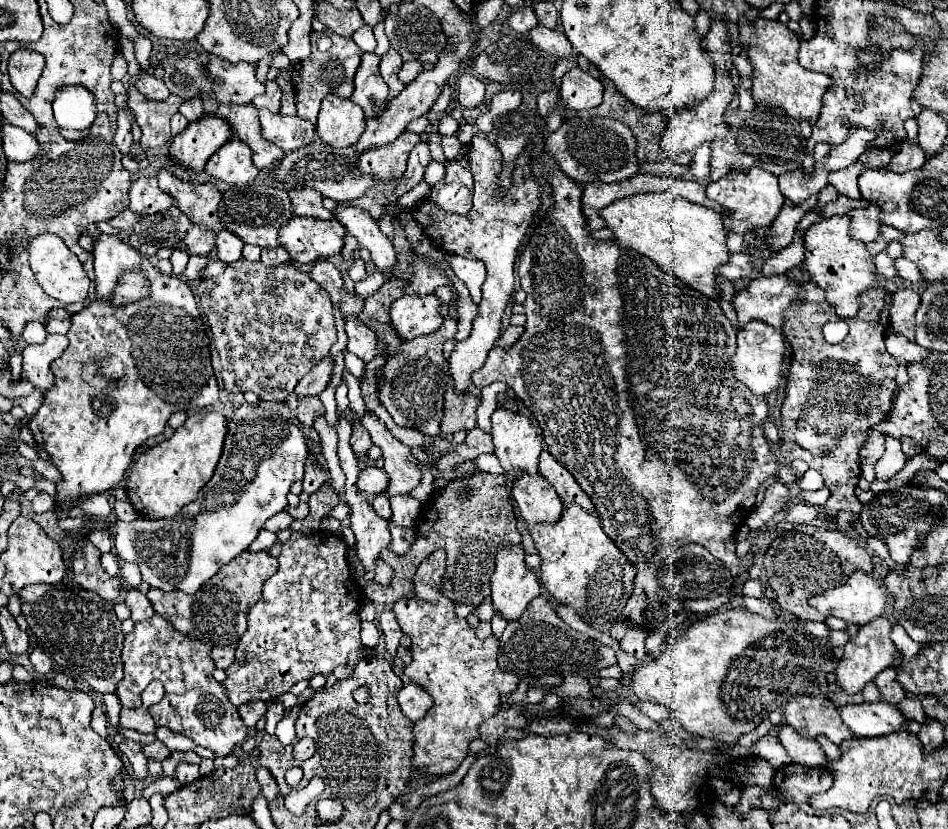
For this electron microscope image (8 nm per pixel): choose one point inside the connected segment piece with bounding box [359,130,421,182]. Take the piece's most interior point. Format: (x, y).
(389, 162)

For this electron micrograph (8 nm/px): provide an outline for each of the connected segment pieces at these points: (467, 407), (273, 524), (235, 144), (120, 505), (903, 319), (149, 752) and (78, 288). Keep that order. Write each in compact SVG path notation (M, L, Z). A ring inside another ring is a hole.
M453 385L445 390L445 408L443 408L443 424L441 434L453 434L459 430L471 430L477 426L475 410L479 406L479 398L473 398L471 394L457 396L453 392Z
M283 510L283 512L279 512L279 514L275 514L275 516L271 516L267 522L265 522L265 530L269 530L269 532L281 532L281 530L285 530L285 528L289 528L293 524L293 518L291 518L291 514L287 512L287 510Z
M231 138L227 144L223 144L209 158L205 170L213 178L229 184L245 184L259 174L259 168L251 160L251 148L245 142L239 142L239 138Z
M117 501L117 504L115 504L115 513L118 519L127 523L134 521L139 516L129 502L122 501Z
M899 288L893 294L893 306L889 312L891 326L915 342L915 310L919 308L919 294L911 288Z
M151 742L151 744L143 746L143 754L149 760L159 760L161 762L163 758L169 756L169 748L163 742Z
M41 234L41 236L33 238L31 248L29 248L29 264L31 264L31 270L37 278L37 282L55 300L59 300L63 304L73 304L73 302L85 300L89 278L87 278L81 262L77 260L77 256L65 246L65 242L59 236Z

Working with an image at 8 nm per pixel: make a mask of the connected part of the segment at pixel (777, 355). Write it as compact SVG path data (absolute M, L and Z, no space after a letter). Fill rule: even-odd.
M747 322L747 326L743 326L737 332L737 352L733 358L735 378L739 378L745 386L749 386L755 396L763 396L777 390L783 380L781 370L783 370L785 350L787 350L787 344L781 330L775 330L765 322Z

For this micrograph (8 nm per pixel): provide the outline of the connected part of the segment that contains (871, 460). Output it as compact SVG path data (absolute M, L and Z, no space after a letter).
M871 430L865 446L859 452L861 458L861 476L867 482L875 480L875 462L883 456L885 452L885 434L879 430Z

